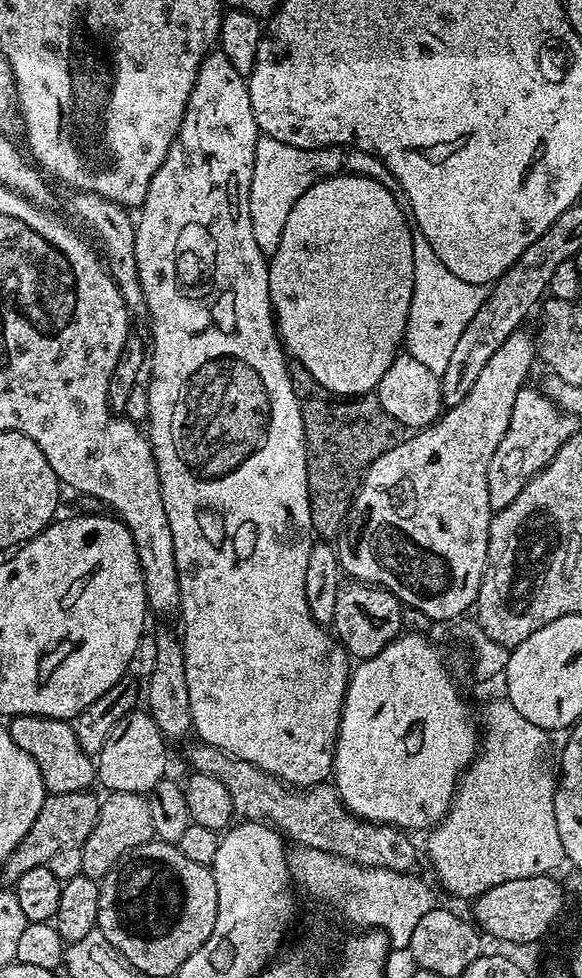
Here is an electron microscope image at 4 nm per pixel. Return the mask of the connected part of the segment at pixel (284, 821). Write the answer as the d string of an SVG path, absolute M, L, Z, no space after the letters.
M195 742L185 750L192 772L210 774L230 790L232 811L241 821L268 824L283 834L293 845L314 850L326 850L364 868L395 868L412 872L416 864L416 848L401 829L391 824L373 824L350 811L331 783L316 784L313 788L293 788L263 772L256 764L218 750L203 742Z

